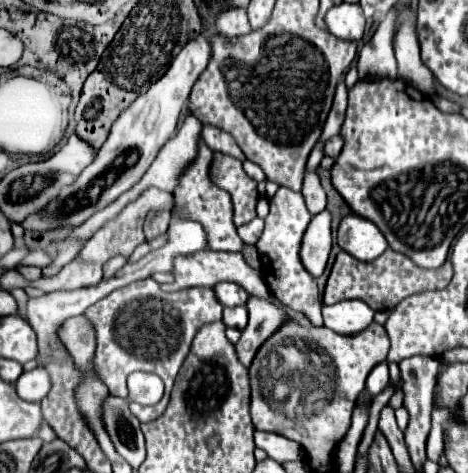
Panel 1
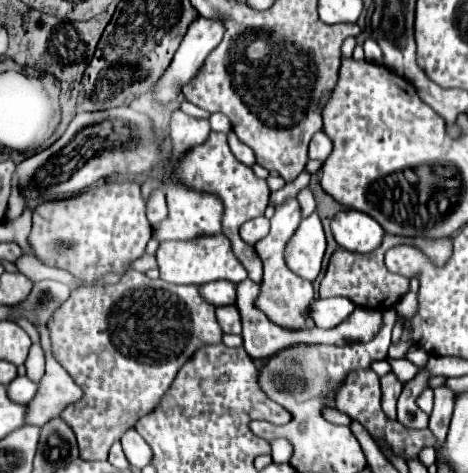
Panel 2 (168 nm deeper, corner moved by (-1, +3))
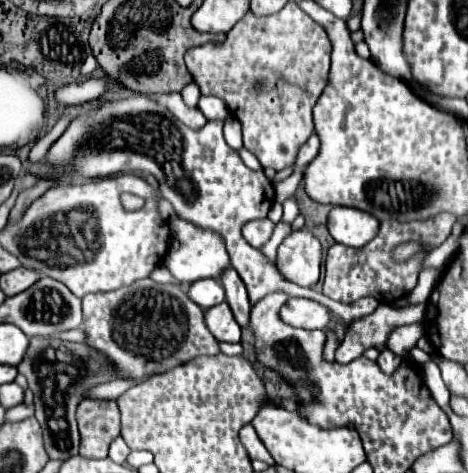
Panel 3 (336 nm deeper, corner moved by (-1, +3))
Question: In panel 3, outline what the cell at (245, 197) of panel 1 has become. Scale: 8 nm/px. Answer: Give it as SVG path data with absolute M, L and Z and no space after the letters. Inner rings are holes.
M134 95L120 101L104 101L100 107L76 117L70 123L64 135L46 153L44 163L48 167L66 169L88 179L108 177L114 173L154 175L160 183L162 195L172 203L178 217L222 235L230 263L248 289L250 303L256 303L268 293L286 291L292 297L310 297L326 303L326 307L347 325L371 314L379 305L373 297L342 304L312 289L288 283L282 275L278 275L274 265L268 263L260 249L254 249L246 243L240 229L250 219L262 219L268 215L274 203L272 183L264 171L248 169L240 155L226 145L222 125L222 121L208 121L202 129L194 131L180 123L162 103L156 103L146 95Z

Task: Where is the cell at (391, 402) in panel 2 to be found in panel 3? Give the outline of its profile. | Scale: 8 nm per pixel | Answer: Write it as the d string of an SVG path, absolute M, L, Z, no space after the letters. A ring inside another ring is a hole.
M384 349L382 353L380 353L380 357L378 357L378 367L386 373L386 375L392 375L398 367L400 367L400 363L402 363L402 359L398 357L398 355L394 355L392 351L388 351L388 349Z

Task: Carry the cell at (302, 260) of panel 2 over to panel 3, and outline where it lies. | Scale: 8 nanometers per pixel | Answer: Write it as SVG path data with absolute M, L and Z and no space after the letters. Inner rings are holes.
M306 227L292 231L282 245L278 247L278 269L284 279L300 285L312 287L320 277L320 259L322 245L314 231L306 231Z

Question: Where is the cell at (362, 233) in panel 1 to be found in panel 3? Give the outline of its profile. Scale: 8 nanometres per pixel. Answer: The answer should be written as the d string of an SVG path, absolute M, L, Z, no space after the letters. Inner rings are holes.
M334 207L328 215L328 231L336 239L336 243L348 247L364 247L378 235L378 219L374 219L366 211L358 211L352 207Z

